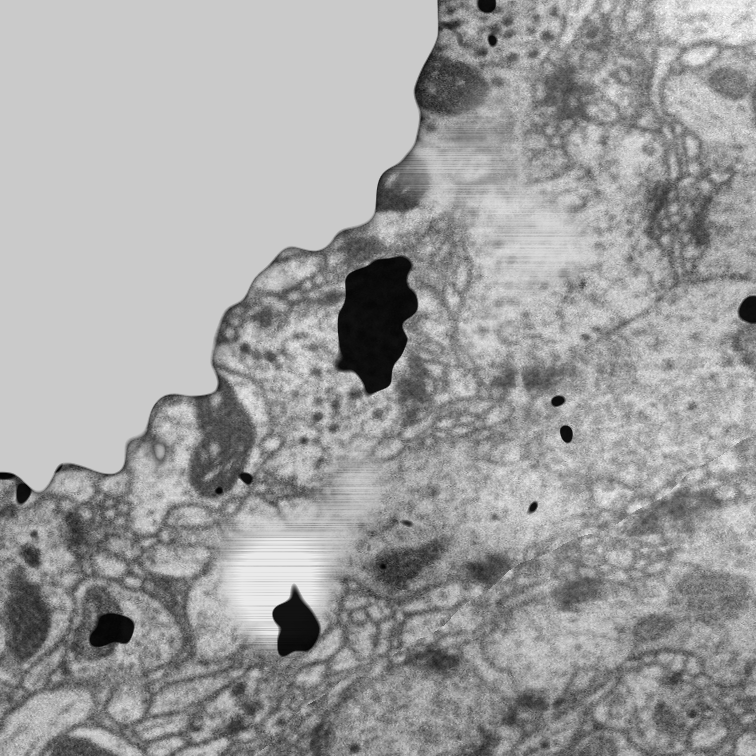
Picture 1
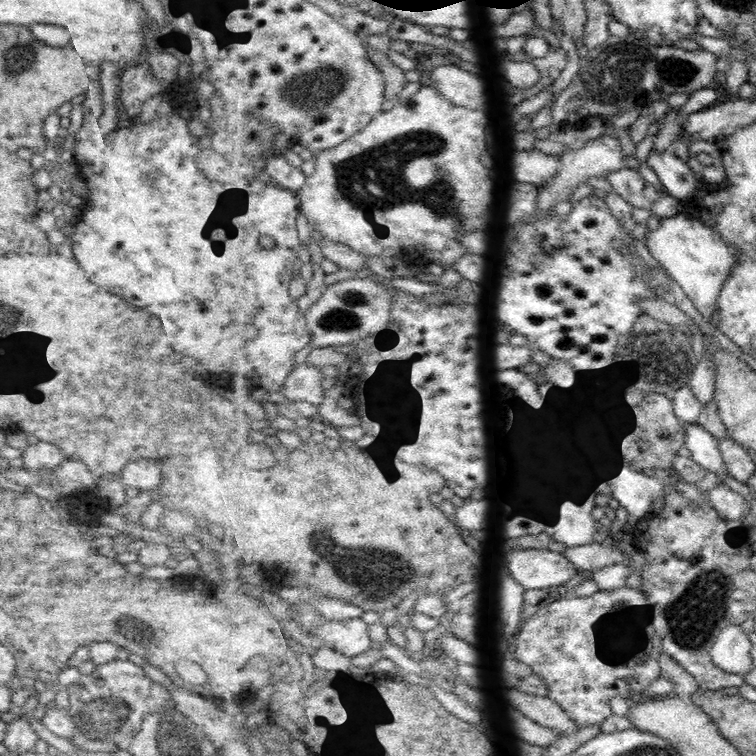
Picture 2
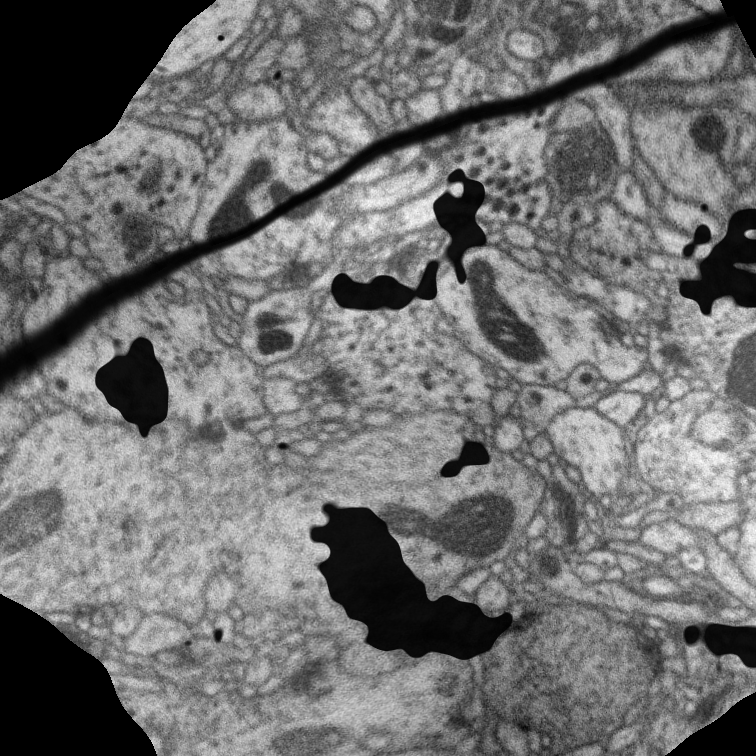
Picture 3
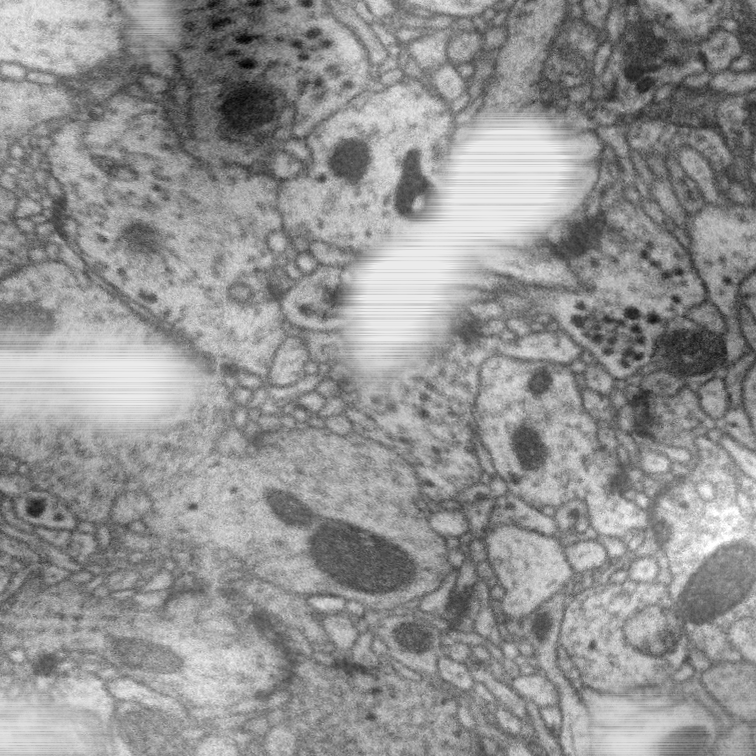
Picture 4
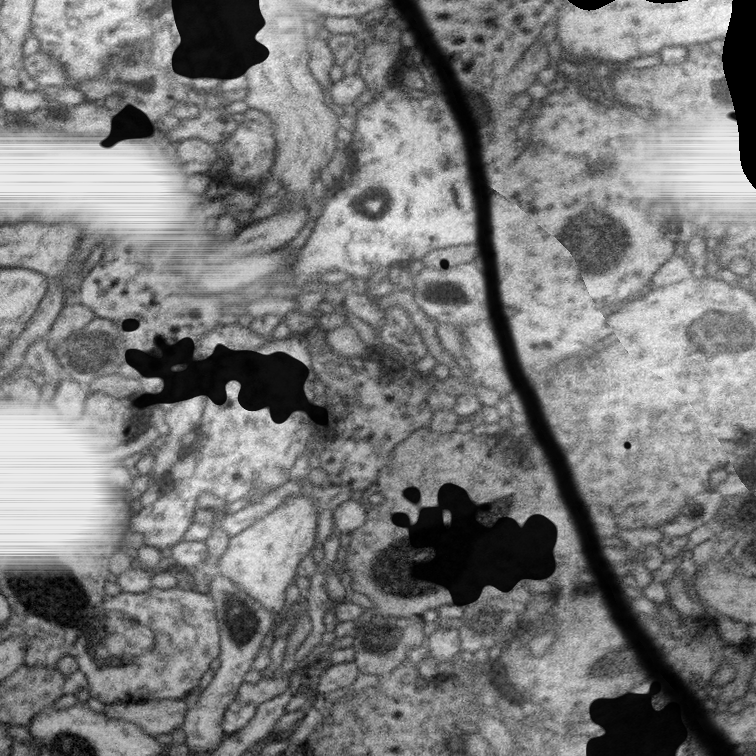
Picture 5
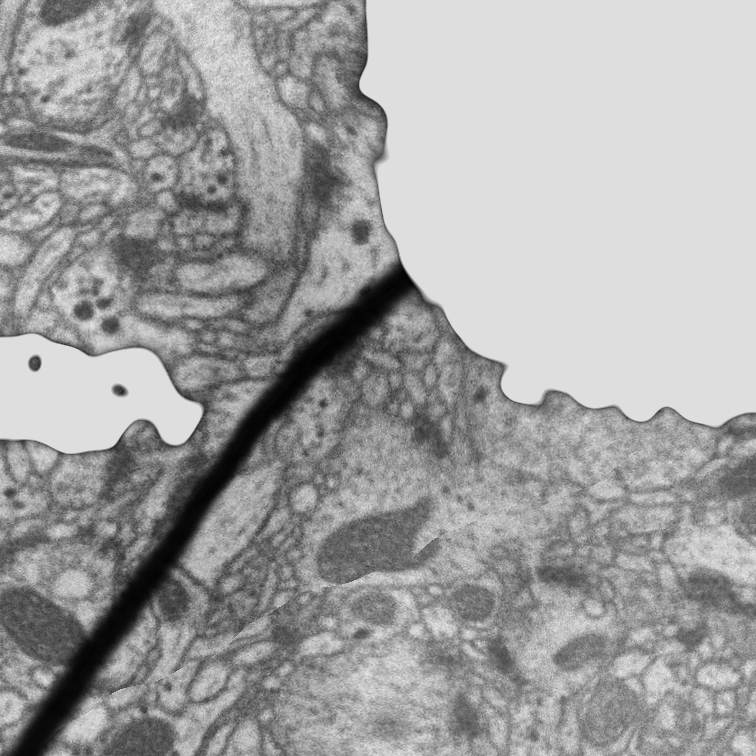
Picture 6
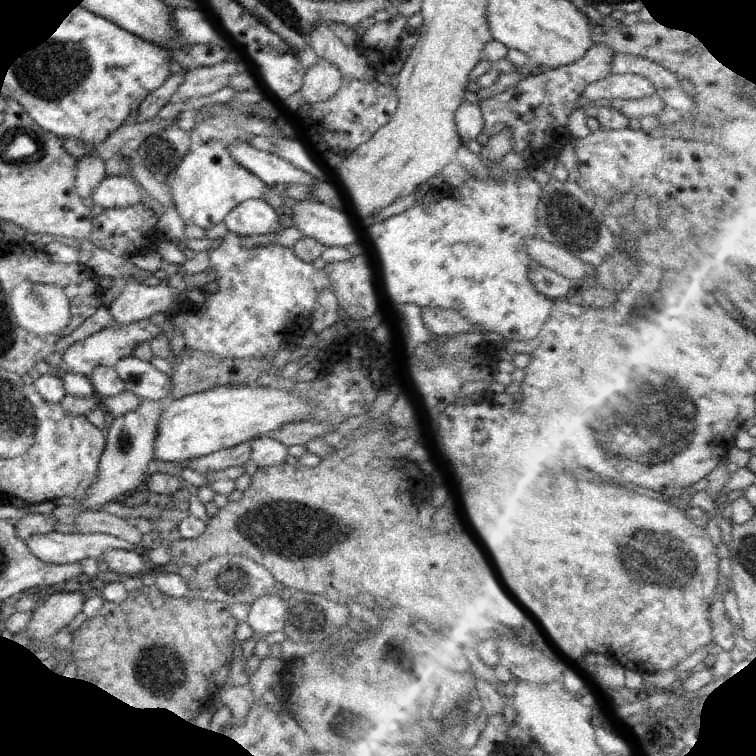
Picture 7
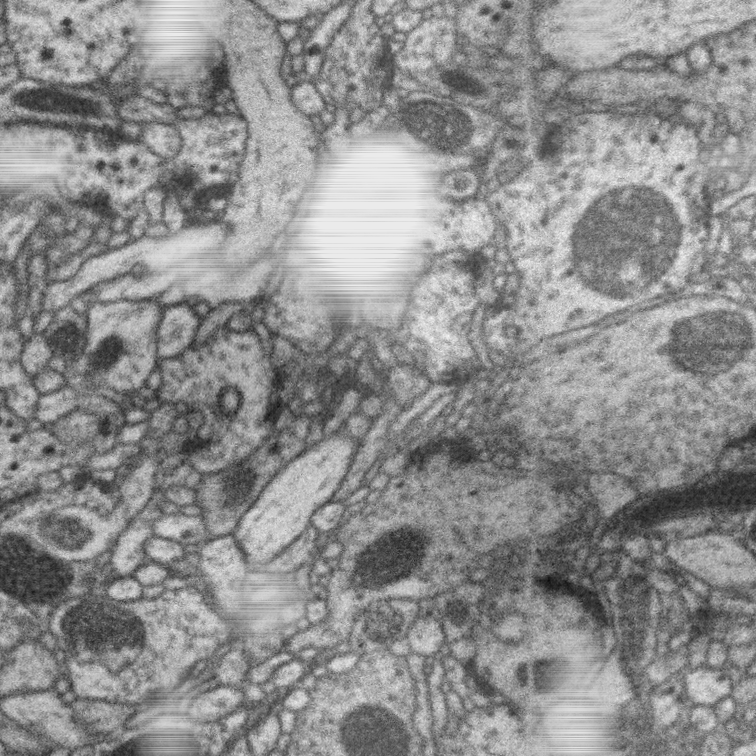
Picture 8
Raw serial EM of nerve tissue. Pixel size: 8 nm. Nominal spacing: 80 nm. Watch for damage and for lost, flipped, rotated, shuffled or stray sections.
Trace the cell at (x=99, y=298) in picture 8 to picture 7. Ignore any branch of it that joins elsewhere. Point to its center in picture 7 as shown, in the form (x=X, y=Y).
(x=269, y=168)

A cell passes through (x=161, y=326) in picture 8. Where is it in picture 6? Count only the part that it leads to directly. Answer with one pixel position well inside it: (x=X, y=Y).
(x=201, y=373)

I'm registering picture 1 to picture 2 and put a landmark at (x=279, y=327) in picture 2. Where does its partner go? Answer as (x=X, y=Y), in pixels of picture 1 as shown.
(x=480, y=324)

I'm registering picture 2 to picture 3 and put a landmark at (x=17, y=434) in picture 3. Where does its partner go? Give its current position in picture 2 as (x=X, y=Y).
(x=22, y=257)

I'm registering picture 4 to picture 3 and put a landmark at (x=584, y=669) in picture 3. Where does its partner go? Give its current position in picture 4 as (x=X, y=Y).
(x=395, y=743)

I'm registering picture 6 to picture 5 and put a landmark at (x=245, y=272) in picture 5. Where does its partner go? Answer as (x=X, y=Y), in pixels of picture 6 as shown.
(x=232, y=304)

